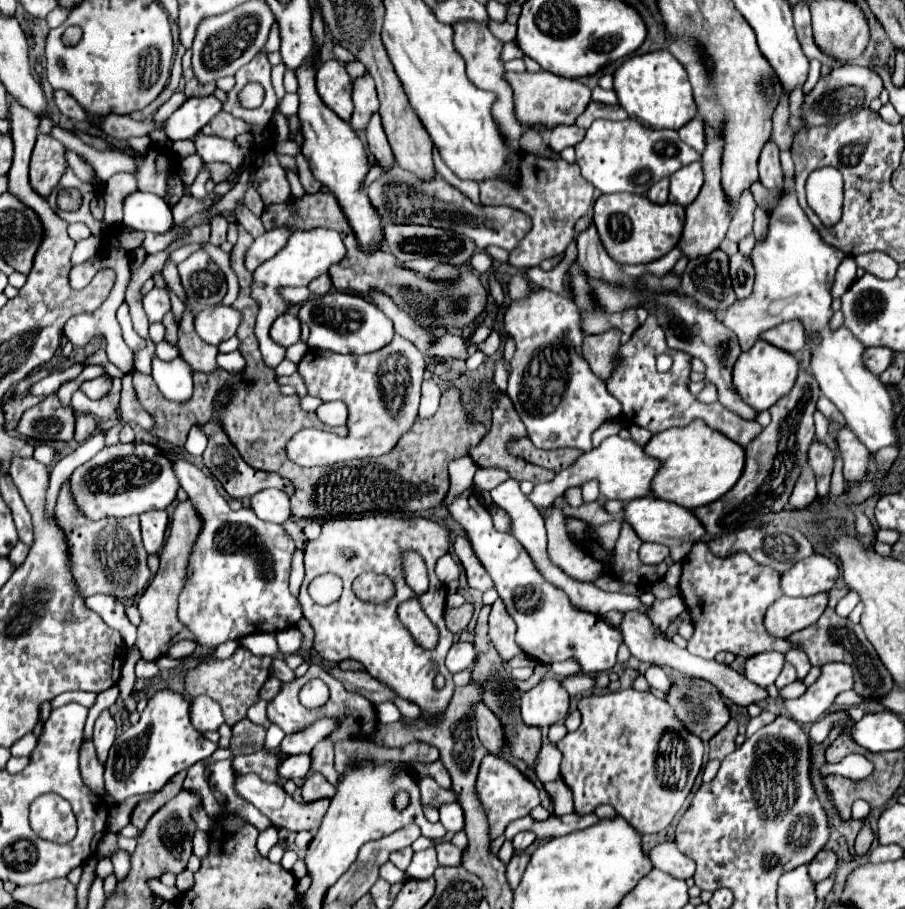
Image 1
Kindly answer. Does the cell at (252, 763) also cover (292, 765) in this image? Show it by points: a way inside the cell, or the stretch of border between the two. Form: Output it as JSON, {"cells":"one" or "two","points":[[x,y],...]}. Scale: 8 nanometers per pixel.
{"cells":"two","points":[[283,756],[282,764],[279,766],[280,779],[282,779],[283,781]]}

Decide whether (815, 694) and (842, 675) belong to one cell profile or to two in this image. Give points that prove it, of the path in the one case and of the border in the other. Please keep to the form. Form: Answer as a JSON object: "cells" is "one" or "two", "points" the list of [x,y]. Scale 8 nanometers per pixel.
{"cells":"one","points":[[823,685]]}

